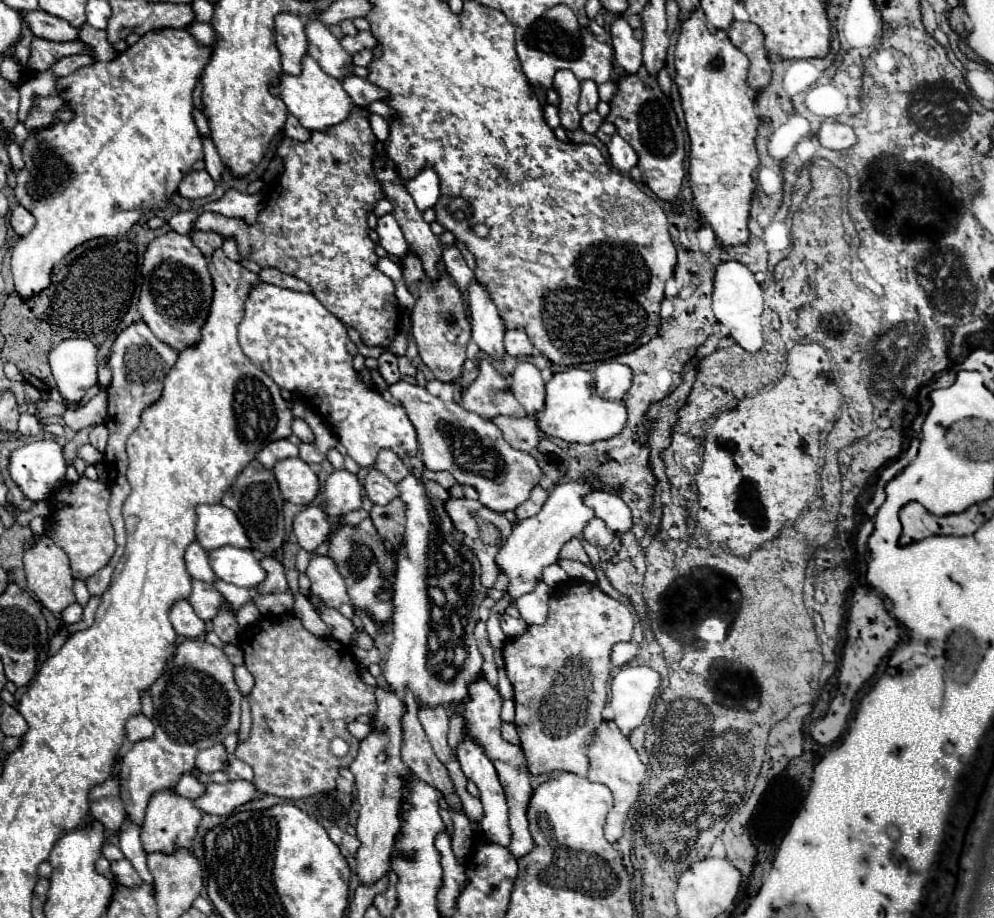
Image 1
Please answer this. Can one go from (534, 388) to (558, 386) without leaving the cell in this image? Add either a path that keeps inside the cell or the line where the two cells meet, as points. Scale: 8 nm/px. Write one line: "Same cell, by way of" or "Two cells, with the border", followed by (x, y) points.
Two cells, with the border (535, 416), (538, 412), (541, 412), (543, 411), (543, 409), (545, 409), (546, 384)

